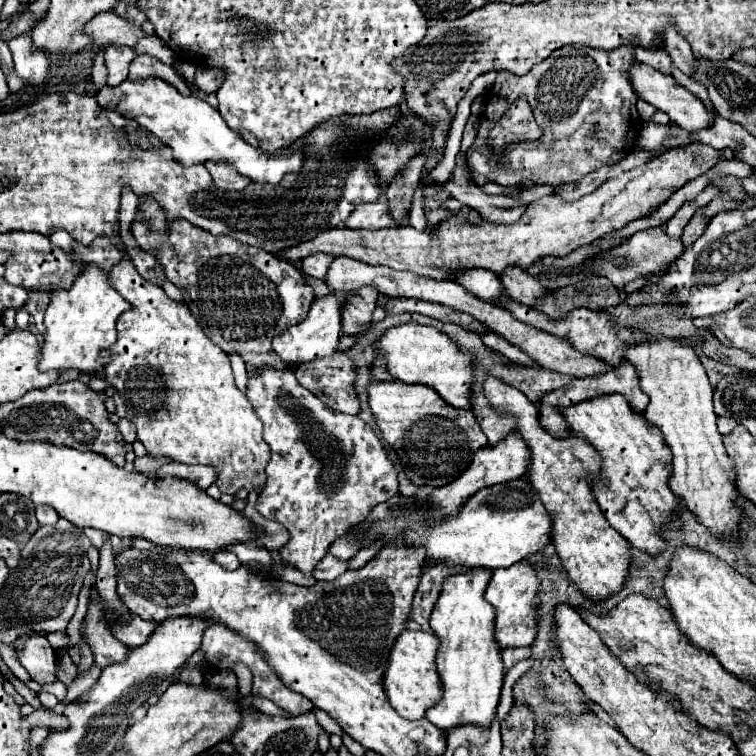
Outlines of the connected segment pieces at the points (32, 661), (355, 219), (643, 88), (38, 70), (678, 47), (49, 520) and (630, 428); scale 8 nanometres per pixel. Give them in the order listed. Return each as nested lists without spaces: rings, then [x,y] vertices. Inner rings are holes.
[[[32,635],[32,637],[28,637],[24,641],[24,649],[18,651],[18,661],[30,673],[32,681],[36,681],[40,685],[56,681],[56,653],[54,653],[54,649],[50,647],[50,643],[48,643],[48,639],[44,635]]]
[[[380,197],[374,203],[358,205],[356,211],[346,219],[346,227],[350,229],[384,229],[396,225],[394,217],[388,211],[388,201]]]
[[[632,61],[626,75],[628,75],[628,81],[630,81],[634,93],[640,99],[644,99],[646,103],[654,105],[656,109],[668,113],[670,121],[676,123],[676,125],[680,125],[682,129],[696,131],[696,129],[704,129],[704,127],[708,127],[712,123],[712,115],[708,113],[708,109],[696,97],[692,97],[692,93],[688,93],[688,89],[684,89],[680,83],[676,83],[674,77],[664,75],[664,73],[656,71],[654,67],[644,65],[640,61]]]
[[[28,33],[8,41],[8,47],[14,55],[16,75],[26,79],[26,87],[42,85],[48,77],[48,57],[44,57],[44,53],[36,53],[36,49],[28,45]]]
[[[668,29],[666,33],[666,53],[672,57],[672,63],[688,77],[692,77],[698,69],[698,61],[692,55],[692,49],[676,29]]]
[[[38,505],[38,507],[36,507],[36,519],[38,519],[40,525],[56,525],[58,515],[56,515],[56,511],[54,511],[52,507],[48,507],[48,505]]]
[[[620,393],[580,401],[560,409],[560,413],[570,429],[582,435],[602,457],[602,469],[590,487],[608,523],[636,549],[650,555],[664,551],[664,541],[656,529],[672,521],[676,497],[668,487],[672,455],[664,441],[660,441],[660,431],[652,429],[642,413],[632,411],[628,399]]]

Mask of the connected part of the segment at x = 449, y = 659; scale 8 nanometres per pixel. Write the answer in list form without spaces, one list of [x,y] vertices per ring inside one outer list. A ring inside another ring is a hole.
[[[474,569],[444,581],[444,589],[430,617],[430,627],[440,639],[436,667],[442,681],[442,699],[426,711],[426,719],[448,733],[460,725],[490,727],[500,701],[504,667],[500,649],[492,641],[492,605],[484,599],[484,589],[492,571]]]

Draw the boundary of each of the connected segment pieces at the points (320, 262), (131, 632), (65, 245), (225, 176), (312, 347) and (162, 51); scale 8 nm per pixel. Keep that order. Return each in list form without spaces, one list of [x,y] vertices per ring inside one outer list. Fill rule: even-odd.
[[[316,253],[312,257],[306,257],[302,259],[302,267],[304,267],[304,273],[310,275],[310,277],[316,277],[316,279],[324,279],[326,273],[328,273],[328,265],[334,261],[332,255],[326,255],[326,253]]]
[[[90,587],[90,601],[98,603],[104,611],[104,621],[108,625],[108,629],[112,631],[112,635],[116,639],[120,639],[128,649],[136,649],[140,645],[144,645],[148,641],[148,637],[156,631],[156,627],[160,623],[156,621],[146,621],[134,613],[130,613],[128,619],[120,619],[116,617],[116,613],[112,609],[108,609],[108,605],[104,603],[104,599],[100,597],[96,587]]]
[[[56,231],[56,233],[50,235],[50,241],[52,241],[58,249],[62,249],[66,255],[74,255],[74,249],[72,249],[74,239],[70,239],[68,233],[64,233],[64,231]]]
[[[206,161],[204,165],[210,171],[210,175],[214,179],[214,185],[218,189],[224,189],[224,191],[242,191],[244,187],[250,185],[248,177],[236,173],[236,169],[228,169],[228,165],[216,165],[212,161]]]
[[[330,291],[326,297],[316,299],[308,311],[308,317],[292,327],[288,327],[282,335],[272,339],[272,349],[278,353],[278,357],[290,365],[304,365],[310,363],[314,359],[322,359],[322,357],[330,357],[338,351],[338,343],[340,343],[340,331],[342,331],[342,317],[340,317],[340,307],[344,303],[344,295],[342,291]]]
[[[142,37],[132,49],[136,51],[136,55],[146,53],[146,55],[150,55],[150,57],[160,59],[160,61],[166,63],[166,65],[174,65],[174,63],[176,63],[176,57],[174,57],[172,49],[164,47],[164,43],[162,43],[158,37]]]

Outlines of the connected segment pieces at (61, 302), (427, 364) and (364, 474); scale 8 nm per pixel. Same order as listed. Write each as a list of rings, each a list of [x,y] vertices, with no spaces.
[[[84,263],[70,289],[52,291],[52,299],[44,315],[46,337],[38,369],[62,371],[76,367],[80,371],[98,371],[108,363],[108,349],[116,341],[116,321],[128,309],[132,309],[132,305],[110,285],[108,273],[94,263]]]
[[[404,323],[386,329],[374,341],[374,355],[386,359],[386,371],[408,385],[428,385],[454,407],[470,407],[470,385],[472,385],[472,359],[462,353],[448,335],[436,331],[434,327],[424,327],[418,323]]]
[[[256,367],[256,375],[248,377],[246,395],[264,423],[264,439],[272,449],[272,459],[266,467],[268,483],[258,495],[256,509],[290,531],[290,541],[280,549],[280,557],[290,561],[306,577],[312,577],[316,563],[326,555],[334,539],[348,529],[348,525],[360,523],[378,503],[384,503],[388,497],[398,493],[394,465],[376,433],[360,417],[328,409],[298,383],[294,369],[282,371],[274,367]]]

